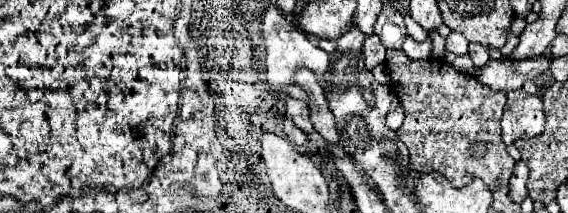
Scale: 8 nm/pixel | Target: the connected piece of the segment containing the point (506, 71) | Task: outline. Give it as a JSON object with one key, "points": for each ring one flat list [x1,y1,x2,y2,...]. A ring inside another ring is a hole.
{"points":[[538,57,538,59,498,59,488,61,484,67,474,69,474,77,488,85,494,91,510,91,520,89,524,81,536,79,538,75,546,73,550,69,550,57]]}

